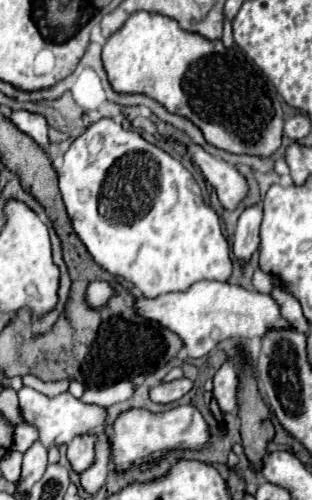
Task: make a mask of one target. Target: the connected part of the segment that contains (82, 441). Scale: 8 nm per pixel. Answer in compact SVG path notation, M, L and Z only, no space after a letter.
M78 435L68 443L68 461L76 473L82 473L94 465L96 435Z

